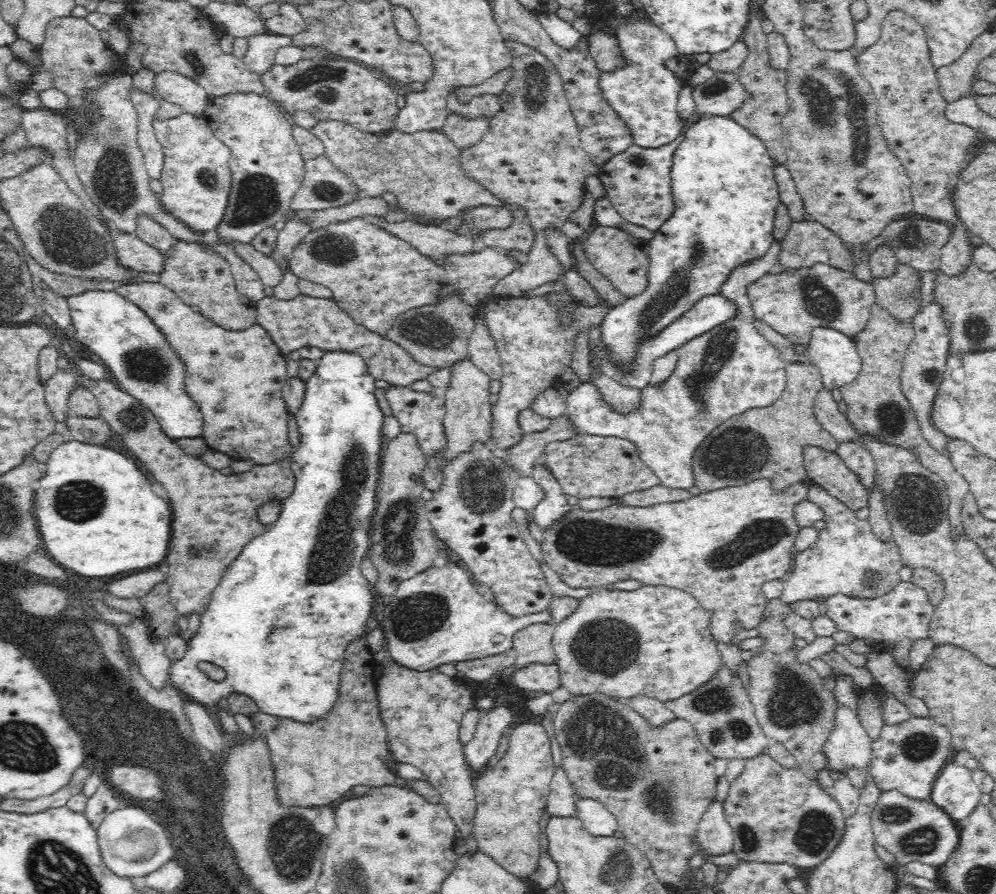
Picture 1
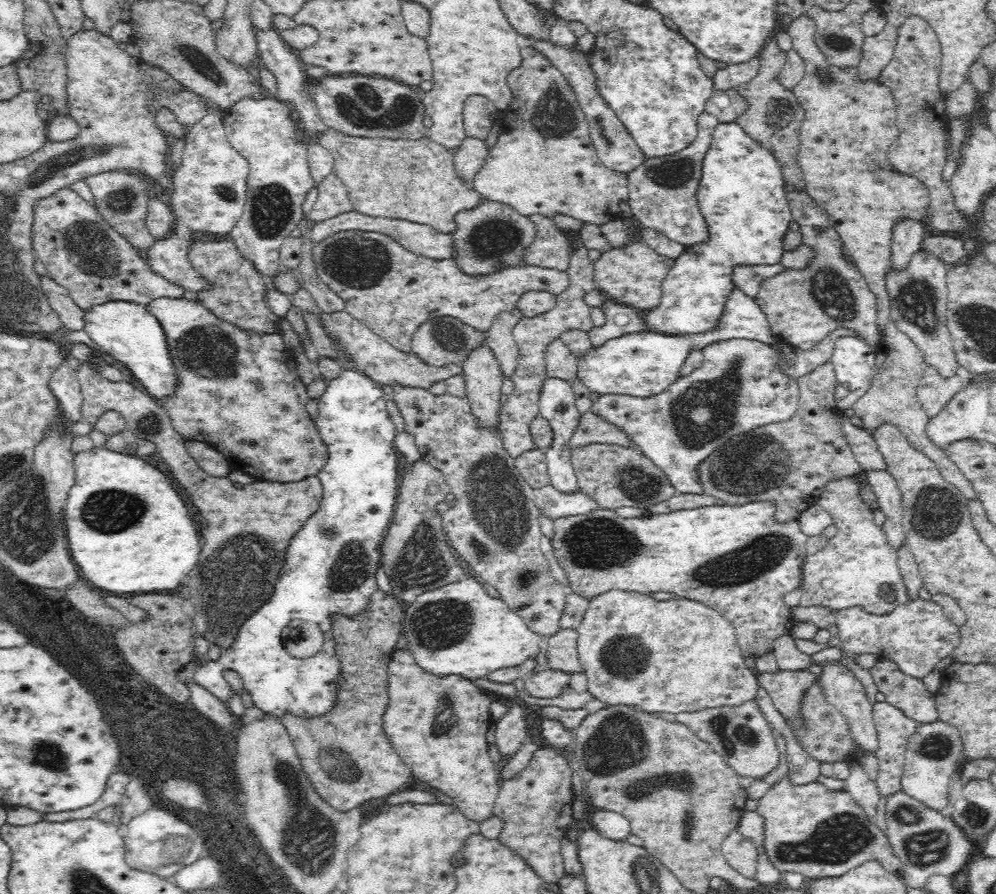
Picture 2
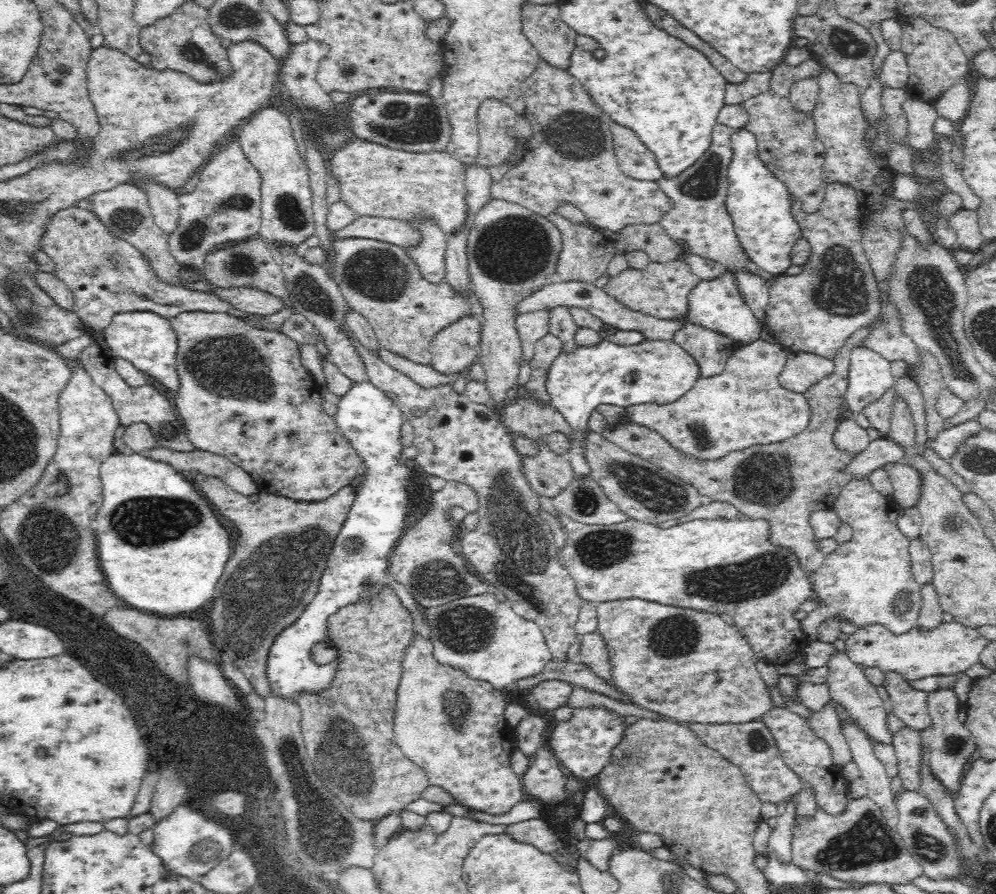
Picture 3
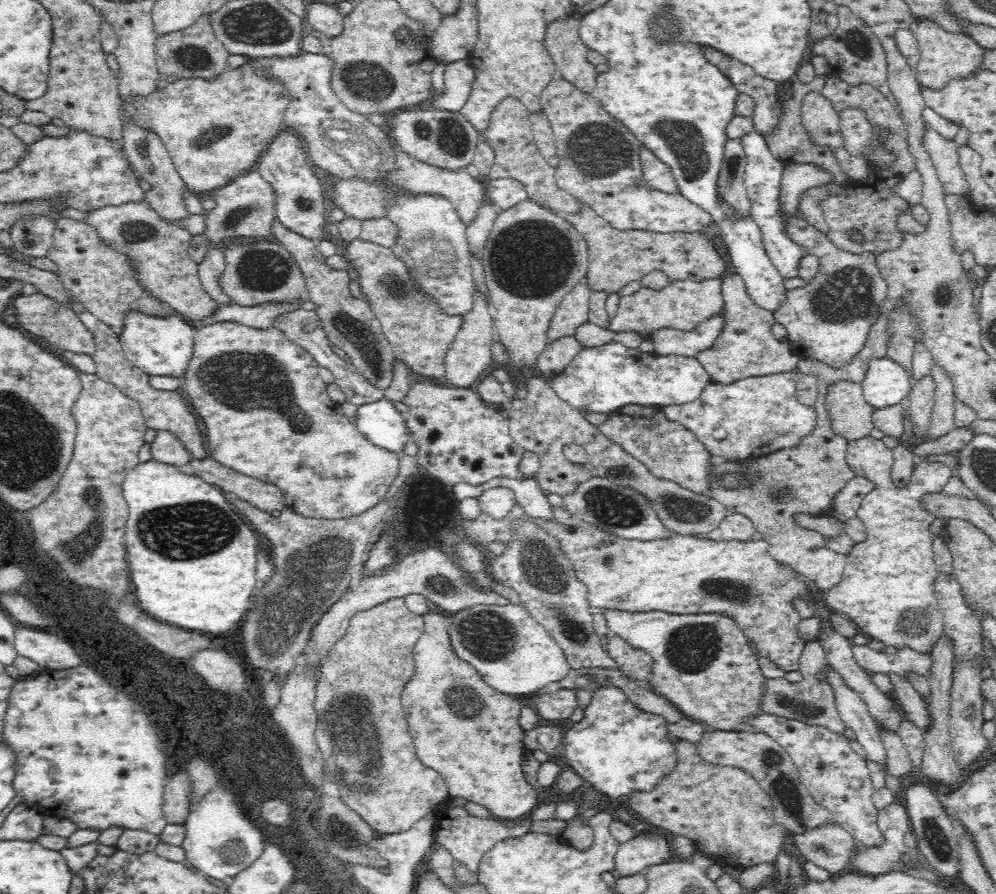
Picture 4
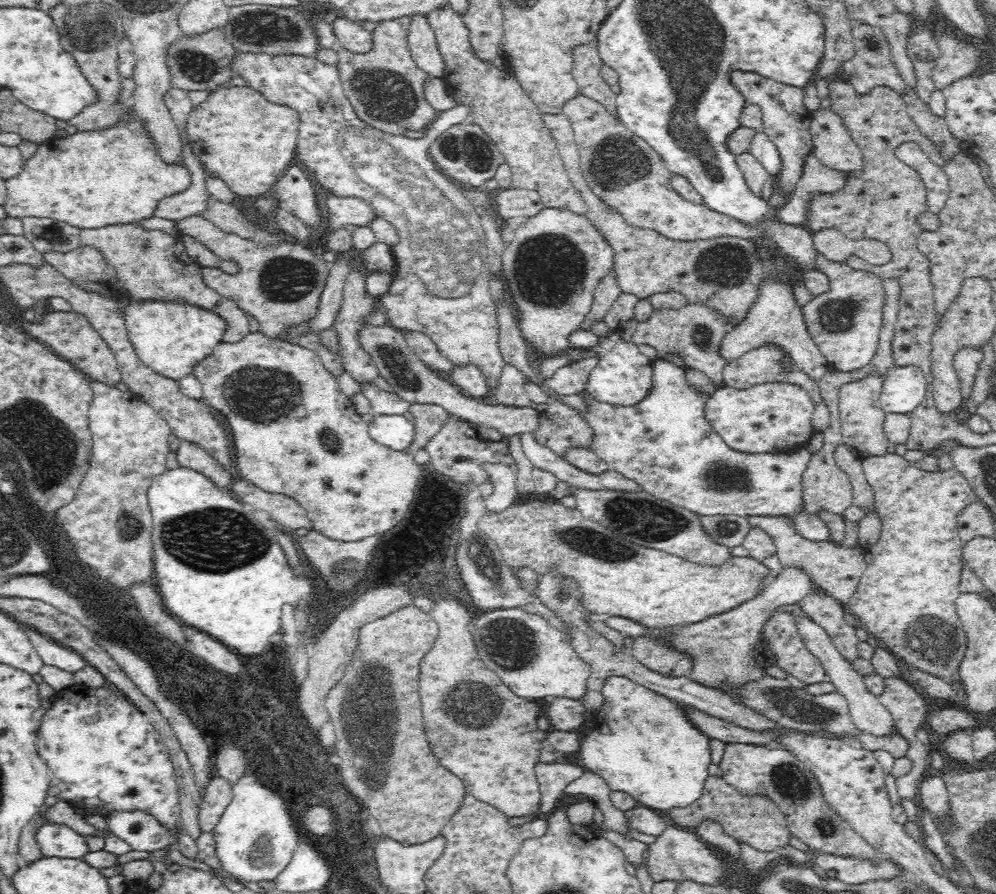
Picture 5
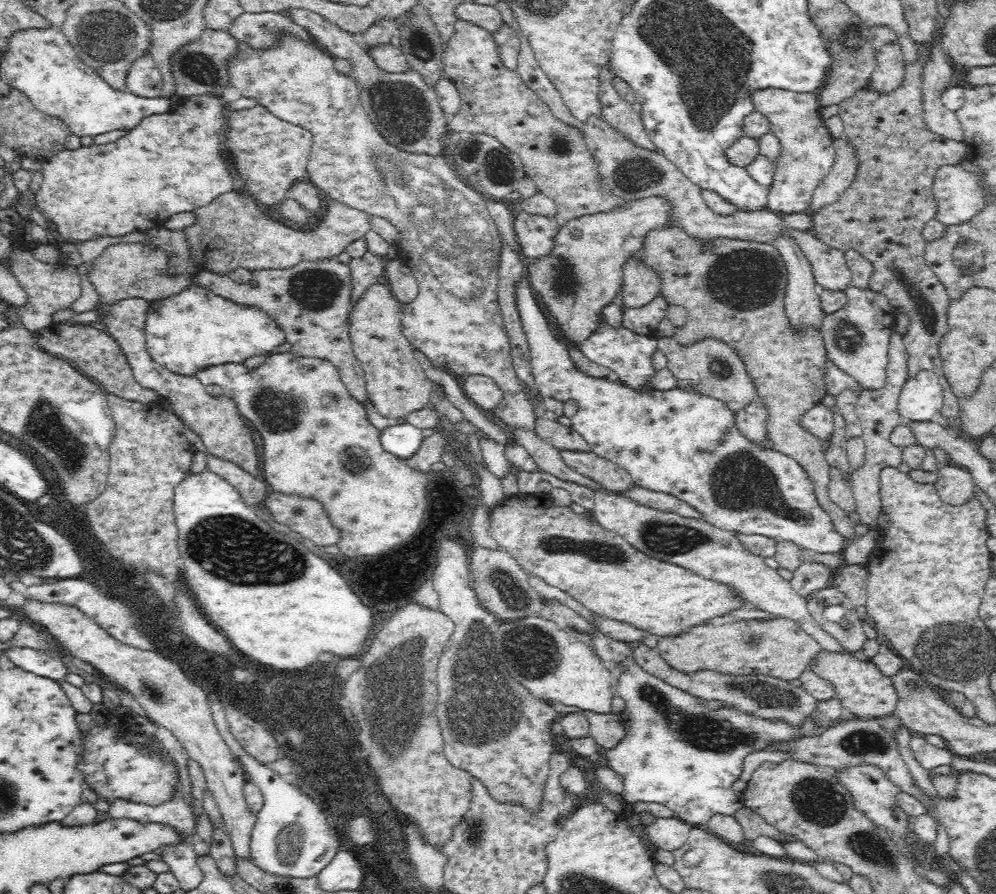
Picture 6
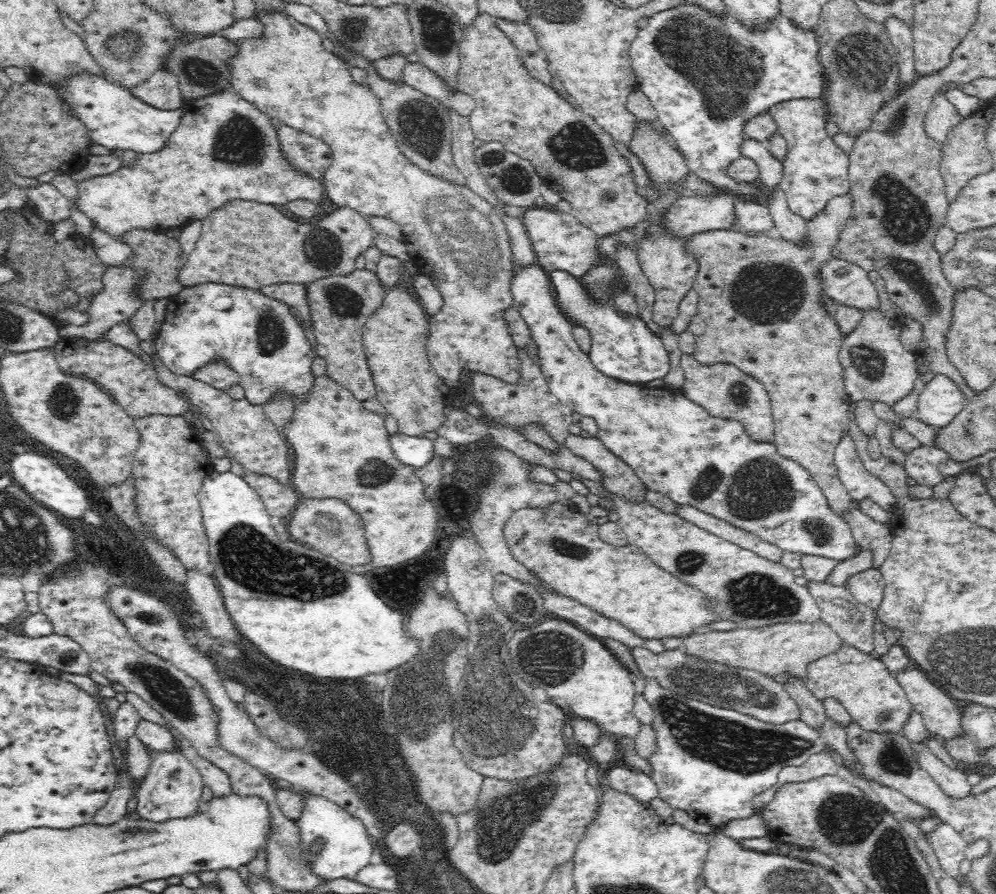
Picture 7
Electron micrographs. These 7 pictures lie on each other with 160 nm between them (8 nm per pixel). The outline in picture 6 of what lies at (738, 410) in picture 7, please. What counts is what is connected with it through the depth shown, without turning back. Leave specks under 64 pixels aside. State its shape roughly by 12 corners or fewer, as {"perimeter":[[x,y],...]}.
{"perimeter":[[655,336],[679,386],[734,412],[758,397],[740,353],[702,337]]}

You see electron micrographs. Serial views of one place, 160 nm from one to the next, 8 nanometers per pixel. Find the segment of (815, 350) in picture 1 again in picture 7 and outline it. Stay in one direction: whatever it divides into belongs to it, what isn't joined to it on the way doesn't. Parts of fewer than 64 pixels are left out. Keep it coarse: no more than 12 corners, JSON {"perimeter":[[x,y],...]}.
{"perimeter":[[943,374],[923,384],[915,418],[945,427],[967,399]]}

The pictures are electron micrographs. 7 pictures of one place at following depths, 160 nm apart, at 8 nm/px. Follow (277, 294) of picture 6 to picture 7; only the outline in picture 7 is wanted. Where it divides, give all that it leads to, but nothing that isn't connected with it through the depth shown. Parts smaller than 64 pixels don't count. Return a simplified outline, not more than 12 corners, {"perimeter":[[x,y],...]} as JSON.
{"perimeter":[[352,269],[303,285],[303,323],[330,378],[367,411],[376,398],[362,340],[386,287]]}

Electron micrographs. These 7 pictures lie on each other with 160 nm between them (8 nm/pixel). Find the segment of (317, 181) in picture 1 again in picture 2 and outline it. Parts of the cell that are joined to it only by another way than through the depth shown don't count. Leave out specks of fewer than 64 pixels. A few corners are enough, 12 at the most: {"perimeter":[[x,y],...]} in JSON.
{"perimeter":[[334,173],[314,183],[310,221],[354,211],[348,190]]}

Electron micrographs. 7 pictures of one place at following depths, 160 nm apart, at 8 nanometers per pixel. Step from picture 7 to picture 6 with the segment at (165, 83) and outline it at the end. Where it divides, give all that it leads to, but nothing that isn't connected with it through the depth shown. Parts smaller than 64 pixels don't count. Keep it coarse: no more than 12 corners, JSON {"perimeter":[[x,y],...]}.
{"perimeter":[[147,53],[131,60],[125,90],[156,98],[159,72]]}

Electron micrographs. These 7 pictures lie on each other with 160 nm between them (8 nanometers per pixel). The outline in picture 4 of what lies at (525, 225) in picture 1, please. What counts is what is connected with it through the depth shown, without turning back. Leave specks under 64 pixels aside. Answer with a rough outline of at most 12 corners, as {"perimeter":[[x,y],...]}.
{"perimeter":[[586,205],[559,216],[588,247],[582,283],[617,292],[652,270],[721,277],[692,231],[616,230]]}

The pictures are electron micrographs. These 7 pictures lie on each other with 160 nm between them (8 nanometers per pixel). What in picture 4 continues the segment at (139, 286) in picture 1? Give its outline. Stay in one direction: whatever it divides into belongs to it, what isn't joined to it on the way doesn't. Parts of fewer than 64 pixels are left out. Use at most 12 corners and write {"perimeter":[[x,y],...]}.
{"perimeter":[[193,326],[184,392],[213,459],[312,518],[392,499],[310,353]]}

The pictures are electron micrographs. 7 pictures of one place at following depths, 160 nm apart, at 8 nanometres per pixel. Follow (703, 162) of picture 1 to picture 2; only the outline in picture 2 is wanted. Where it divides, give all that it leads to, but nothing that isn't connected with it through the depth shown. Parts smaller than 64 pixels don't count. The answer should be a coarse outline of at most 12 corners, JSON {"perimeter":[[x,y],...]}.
{"perimeter":[[718,123],[684,245],[635,332],[709,329],[737,266],[784,254],[793,218],[773,151]]}

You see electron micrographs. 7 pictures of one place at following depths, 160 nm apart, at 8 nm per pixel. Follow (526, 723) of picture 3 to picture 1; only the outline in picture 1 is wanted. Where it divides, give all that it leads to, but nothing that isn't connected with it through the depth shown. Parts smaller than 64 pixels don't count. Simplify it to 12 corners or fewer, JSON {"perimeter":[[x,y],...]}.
{"perimeter":[[504,706],[483,712],[474,740],[461,744],[474,773],[509,733],[514,716]]}

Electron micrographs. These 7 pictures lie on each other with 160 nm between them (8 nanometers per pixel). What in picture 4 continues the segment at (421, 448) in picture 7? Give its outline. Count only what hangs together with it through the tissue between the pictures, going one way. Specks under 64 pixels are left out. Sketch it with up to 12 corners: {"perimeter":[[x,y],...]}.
{"perimeter":[[384,396],[356,405],[351,420],[368,442],[402,454],[412,439]]}

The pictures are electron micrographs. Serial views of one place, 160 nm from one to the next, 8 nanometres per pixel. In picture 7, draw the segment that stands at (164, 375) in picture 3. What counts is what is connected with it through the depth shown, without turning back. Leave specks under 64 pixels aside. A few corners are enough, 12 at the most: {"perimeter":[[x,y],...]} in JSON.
{"perimeter":[[207,282],[169,298],[172,372],[224,362],[246,399],[305,393],[316,354],[288,304]]}

